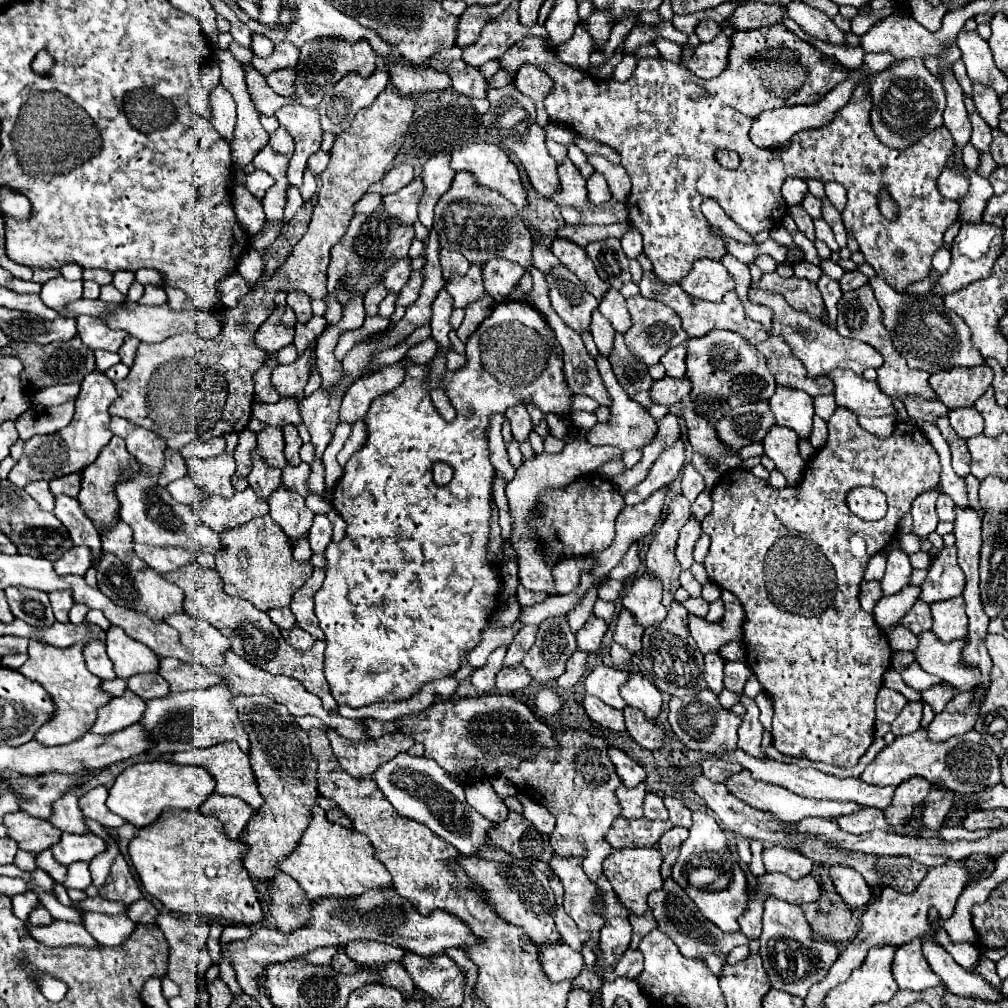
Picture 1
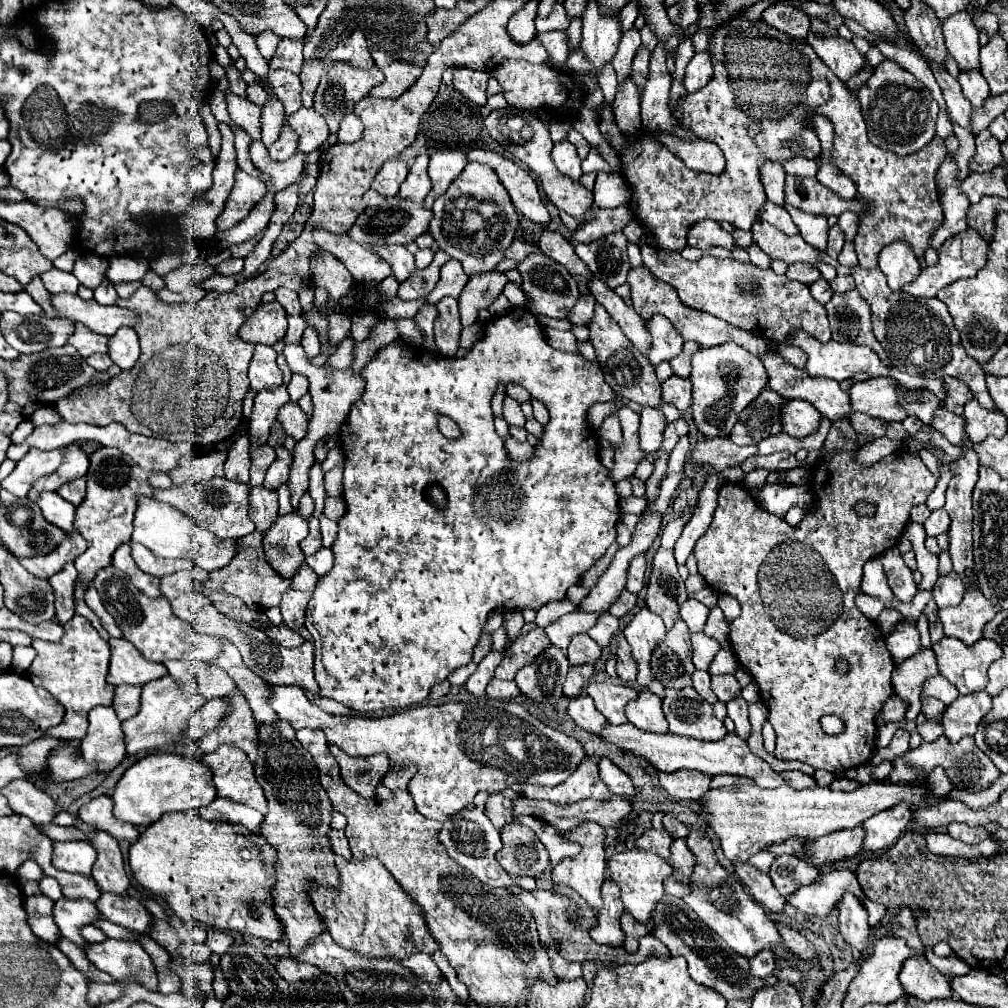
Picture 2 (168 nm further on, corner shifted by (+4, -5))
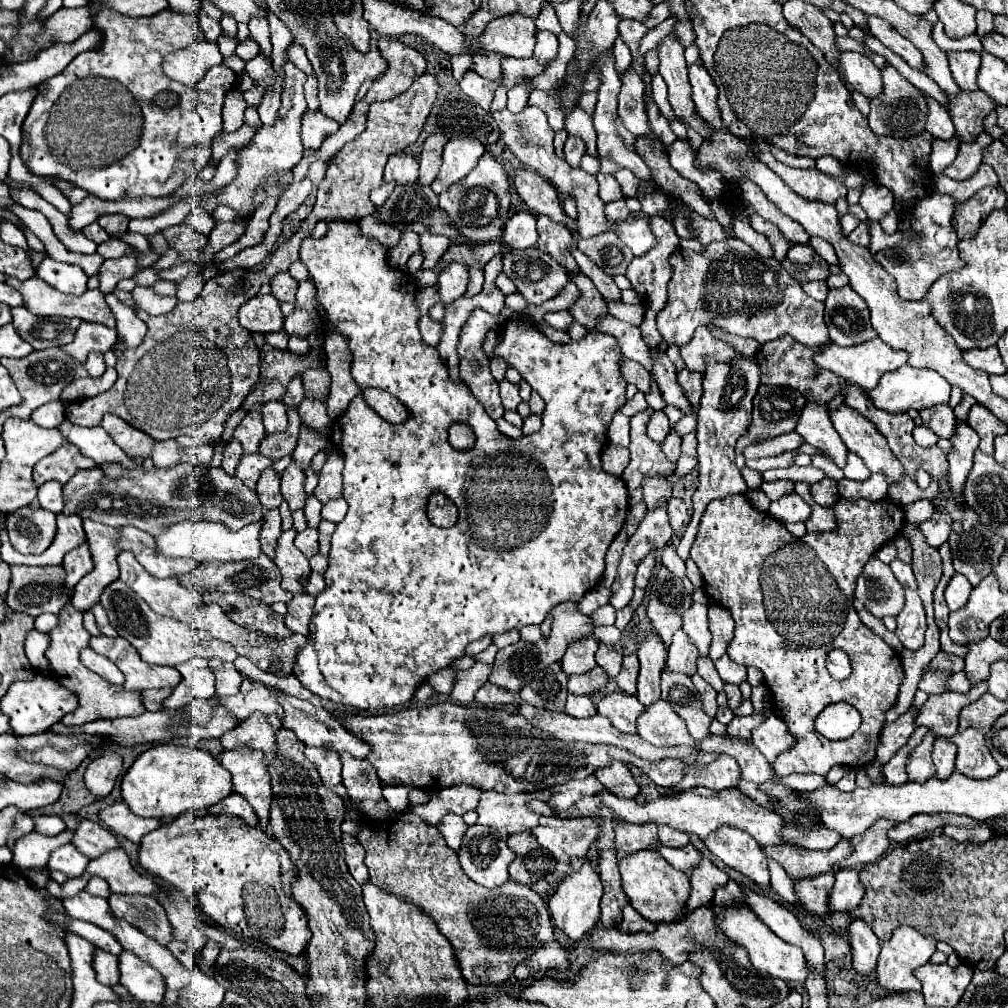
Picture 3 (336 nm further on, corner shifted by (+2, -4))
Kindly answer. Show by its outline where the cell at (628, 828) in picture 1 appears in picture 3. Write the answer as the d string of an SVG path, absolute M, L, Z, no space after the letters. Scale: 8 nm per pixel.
M658 842L658 844L654 846L654 850L660 852L666 862L670 862L674 868L678 868L678 870L682 870L682 872L686 872L686 874L688 874L690 868L692 868L694 864L698 864L698 860L700 860L700 852L698 852L692 844L682 846L682 848L670 848L670 846L662 846L662 844Z

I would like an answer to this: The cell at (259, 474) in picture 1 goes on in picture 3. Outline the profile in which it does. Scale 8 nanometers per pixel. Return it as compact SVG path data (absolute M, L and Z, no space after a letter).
M278 508L266 510L262 530L260 530L260 544L262 544L262 552L266 556L274 558L274 544L276 544L280 534L282 534L282 528L280 528L280 512L278 512Z

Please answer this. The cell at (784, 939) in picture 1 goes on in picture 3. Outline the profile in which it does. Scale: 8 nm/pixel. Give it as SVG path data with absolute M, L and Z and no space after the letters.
M718 828L714 836L706 838L706 848L718 856L726 866L750 878L758 888L770 892L770 874L766 854L758 842L738 828Z

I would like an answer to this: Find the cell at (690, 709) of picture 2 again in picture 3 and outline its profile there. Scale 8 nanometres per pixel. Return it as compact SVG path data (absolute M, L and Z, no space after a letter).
M662 672L662 700L670 702L674 712L686 722L690 736L696 742L702 742L710 736L712 718L704 712L700 696L694 692L694 684L688 676Z

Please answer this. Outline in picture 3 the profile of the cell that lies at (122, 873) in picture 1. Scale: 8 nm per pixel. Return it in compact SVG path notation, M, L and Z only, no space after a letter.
M92 820L80 822L80 826L74 832L72 842L90 858L98 858L98 856L118 848L116 836L112 832L108 832L104 826L100 826L98 822L92 822Z

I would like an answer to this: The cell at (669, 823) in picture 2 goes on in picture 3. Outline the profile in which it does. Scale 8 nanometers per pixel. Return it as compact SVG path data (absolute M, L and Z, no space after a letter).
M660 826L658 828L658 834L660 834L660 842L666 844L666 846L674 846L674 848L680 848L680 846L686 846L688 844L688 834L686 832L680 832L680 830L674 830L670 826Z

